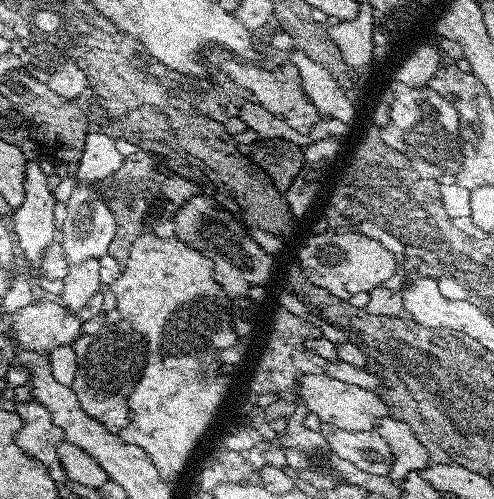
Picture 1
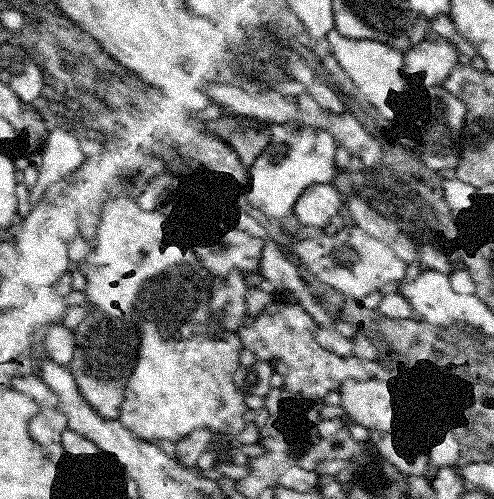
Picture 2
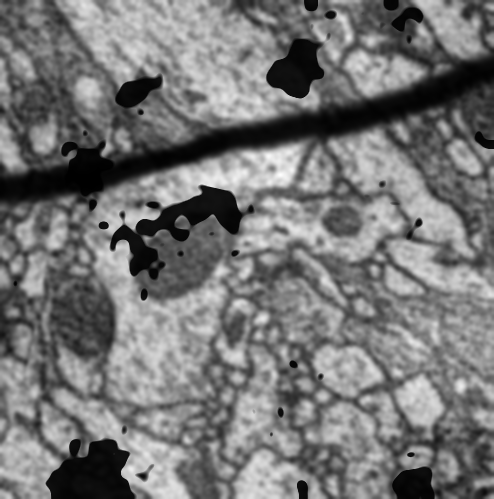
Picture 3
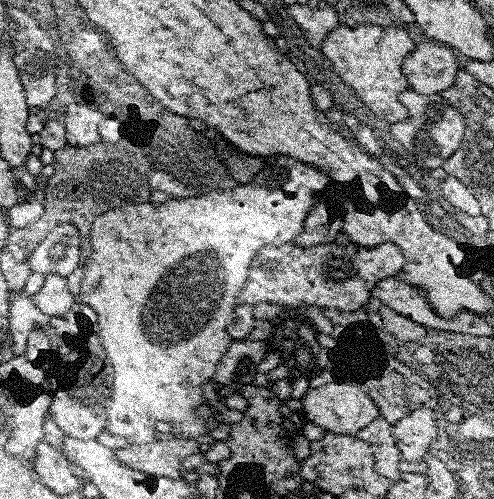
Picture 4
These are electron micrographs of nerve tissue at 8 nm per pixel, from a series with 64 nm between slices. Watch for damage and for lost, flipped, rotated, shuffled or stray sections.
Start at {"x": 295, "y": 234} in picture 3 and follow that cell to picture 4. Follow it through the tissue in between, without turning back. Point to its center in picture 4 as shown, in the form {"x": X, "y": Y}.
{"x": 336, "y": 276}

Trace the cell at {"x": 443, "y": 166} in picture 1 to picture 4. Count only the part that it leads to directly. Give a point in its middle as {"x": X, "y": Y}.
{"x": 434, "y": 131}

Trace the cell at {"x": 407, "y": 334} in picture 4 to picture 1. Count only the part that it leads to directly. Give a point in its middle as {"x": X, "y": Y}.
{"x": 385, "y": 302}

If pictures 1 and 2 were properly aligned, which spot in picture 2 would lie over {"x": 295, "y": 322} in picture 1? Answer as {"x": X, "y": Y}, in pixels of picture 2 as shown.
{"x": 315, "y": 325}

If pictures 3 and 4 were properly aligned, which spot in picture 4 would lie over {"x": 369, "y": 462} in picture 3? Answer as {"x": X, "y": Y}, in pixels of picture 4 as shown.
{"x": 366, "y": 496}

